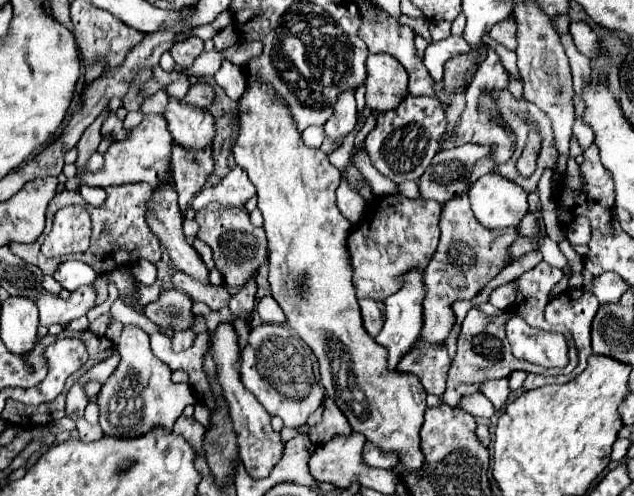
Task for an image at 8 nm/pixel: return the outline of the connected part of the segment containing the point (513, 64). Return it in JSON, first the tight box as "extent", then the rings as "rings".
{"extent":[485,35,522,82],"rings":[[[489,35],[485,36],[485,44],[495,50],[496,54],[501,58],[501,63],[505,66],[505,69],[510,72],[511,76],[522,82],[522,77],[517,67],[516,53],[505,48],[502,44],[493,40]]]}

